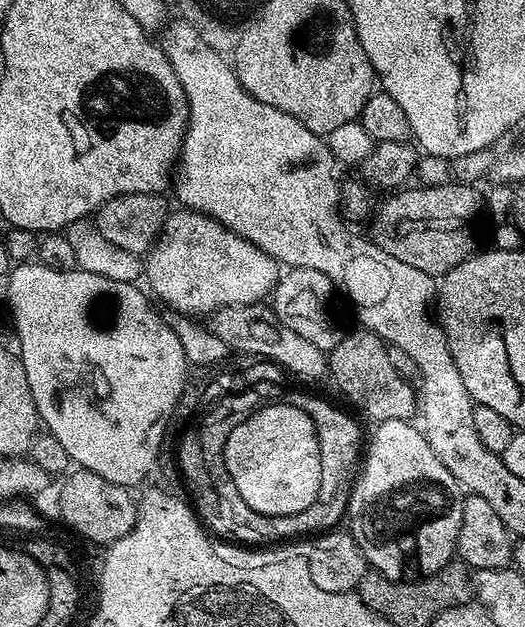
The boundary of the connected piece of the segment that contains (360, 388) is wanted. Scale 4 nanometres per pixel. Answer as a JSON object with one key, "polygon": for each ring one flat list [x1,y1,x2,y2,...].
{"polygon":[[362,328,344,333,341,344,337,344,329,352,329,378,335,381,335,386,360,410,372,418,372,423,378,424,385,420,411,420,417,414,417,390,408,379,403,378,393,368,389,360,388,345,376,334]]}

